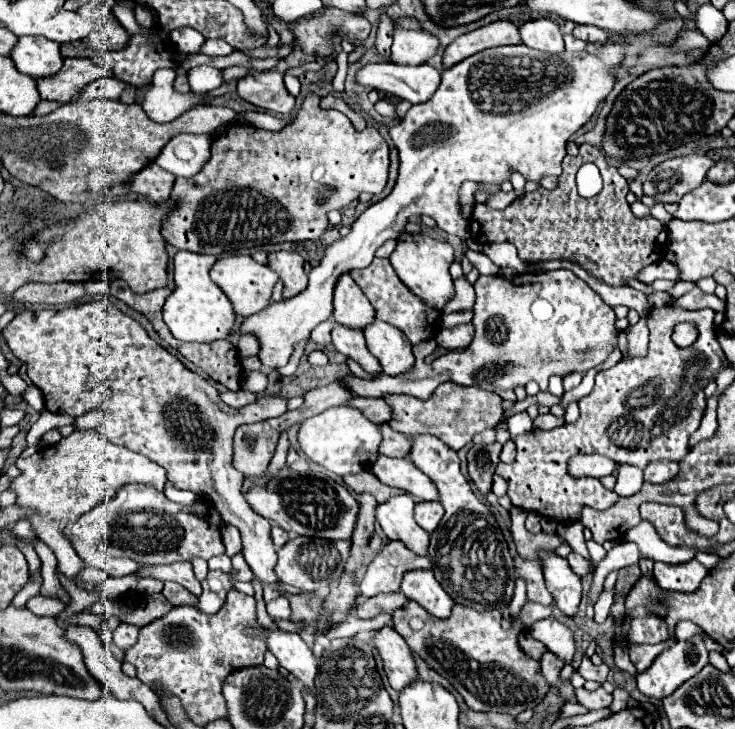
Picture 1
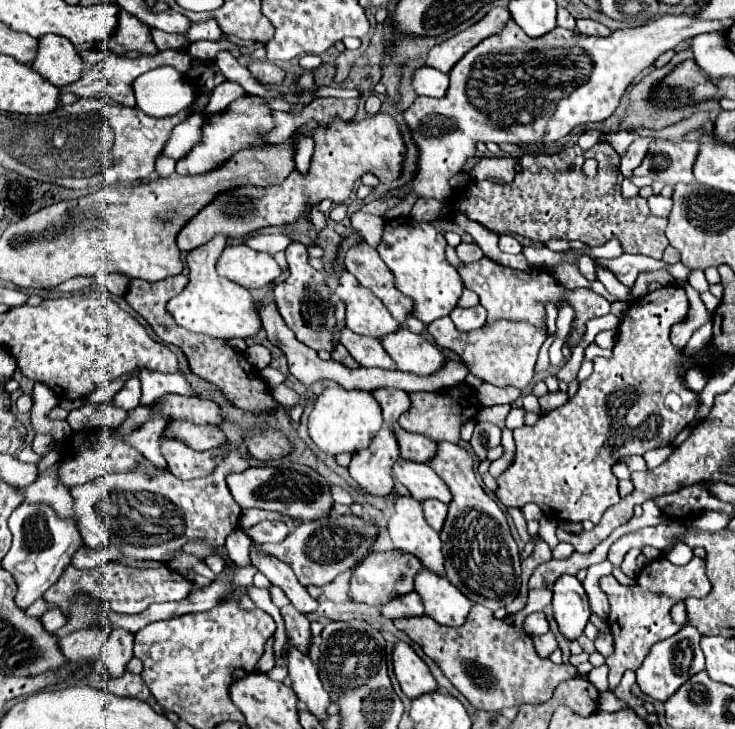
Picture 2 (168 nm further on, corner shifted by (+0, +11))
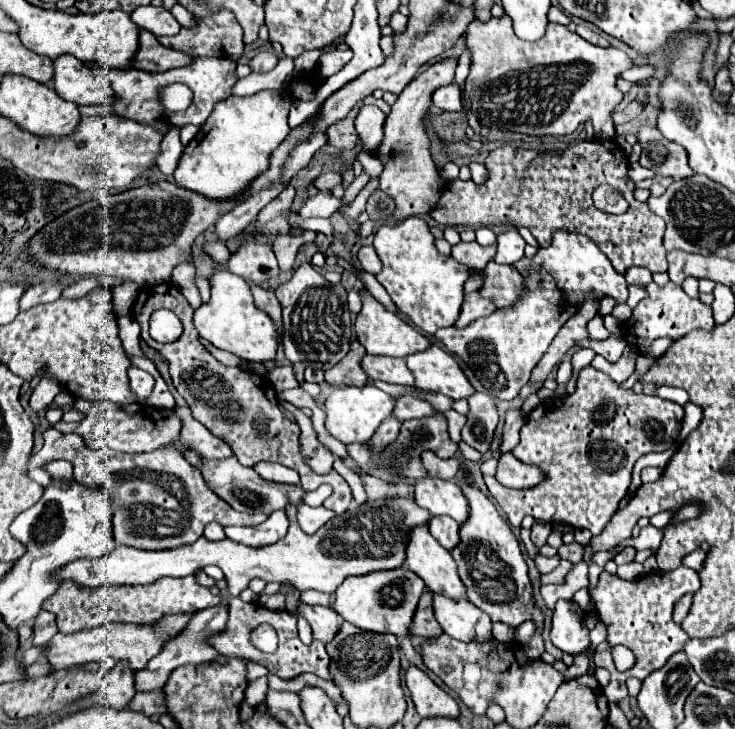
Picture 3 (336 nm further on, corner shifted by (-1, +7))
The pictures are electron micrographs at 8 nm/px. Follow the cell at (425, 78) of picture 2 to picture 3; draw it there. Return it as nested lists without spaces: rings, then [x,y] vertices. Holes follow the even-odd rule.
[[[457,83],[443,85],[435,89],[435,93],[431,95],[431,101],[435,107],[443,111],[461,111],[461,89]]]

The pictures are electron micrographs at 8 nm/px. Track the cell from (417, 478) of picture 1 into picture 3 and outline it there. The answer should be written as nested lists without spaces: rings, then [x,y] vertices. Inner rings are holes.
[[[423,477],[415,481],[415,503],[431,515],[449,515],[457,523],[467,519],[467,499],[453,481]]]

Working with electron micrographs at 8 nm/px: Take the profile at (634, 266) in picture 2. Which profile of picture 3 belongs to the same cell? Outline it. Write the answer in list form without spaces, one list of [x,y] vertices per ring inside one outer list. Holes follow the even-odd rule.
[[[557,231],[549,247],[539,249],[533,259],[523,257],[515,267],[525,277],[529,287],[527,297],[513,307],[499,309],[489,317],[473,321],[465,329],[445,327],[435,333],[437,341],[441,341],[449,353],[455,353],[473,369],[491,397],[505,401],[517,397],[521,387],[529,381],[531,369],[539,363],[557,331],[567,321],[567,311],[561,311],[563,301],[577,307],[587,291],[595,291],[599,297],[611,295],[617,303],[625,303],[627,299],[625,277],[617,273],[597,245],[591,239],[587,241],[583,235]]]

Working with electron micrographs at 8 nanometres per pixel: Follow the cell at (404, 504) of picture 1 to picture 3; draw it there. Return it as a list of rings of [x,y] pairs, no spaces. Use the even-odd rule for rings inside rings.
[[[427,525],[411,529],[405,565],[425,581],[431,593],[443,593],[451,599],[465,597],[465,587],[457,575],[453,557],[439,545],[439,541],[435,541]]]

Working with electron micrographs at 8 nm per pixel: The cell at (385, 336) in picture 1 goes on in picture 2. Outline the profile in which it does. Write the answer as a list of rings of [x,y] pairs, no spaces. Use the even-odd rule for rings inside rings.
[[[408,327],[384,337],[382,345],[396,361],[400,371],[414,375],[434,375],[446,363],[446,355],[436,345],[426,341],[424,335],[412,333]]]

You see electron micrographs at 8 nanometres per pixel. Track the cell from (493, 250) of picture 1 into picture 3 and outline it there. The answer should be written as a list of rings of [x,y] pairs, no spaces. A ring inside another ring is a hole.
[[[507,231],[501,233],[497,237],[497,255],[495,261],[497,263],[515,263],[523,257],[523,249],[525,249],[525,239],[517,233],[517,231]]]

